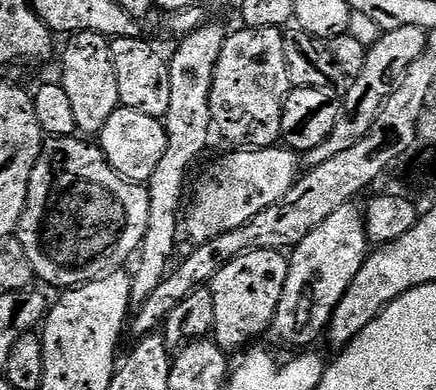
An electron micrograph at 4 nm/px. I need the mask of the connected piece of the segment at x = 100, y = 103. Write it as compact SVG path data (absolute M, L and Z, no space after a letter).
M78 32L68 37L69 45L61 56L59 82L67 90L77 132L85 138L100 137L107 118L121 107L119 82L115 82L115 62L111 58L110 41L94 32Z

